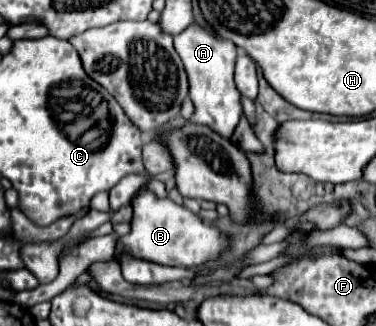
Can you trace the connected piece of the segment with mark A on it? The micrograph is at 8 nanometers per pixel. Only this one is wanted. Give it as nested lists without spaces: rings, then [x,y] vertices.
[[[191,23],[175,37],[175,49],[183,59],[189,77],[189,97],[195,103],[195,113],[191,121],[207,125],[215,133],[229,139],[241,117],[241,103],[239,103],[241,95],[233,83],[237,45],[233,45],[233,41],[225,41],[223,37],[217,37],[215,33],[203,29],[197,23]]]

